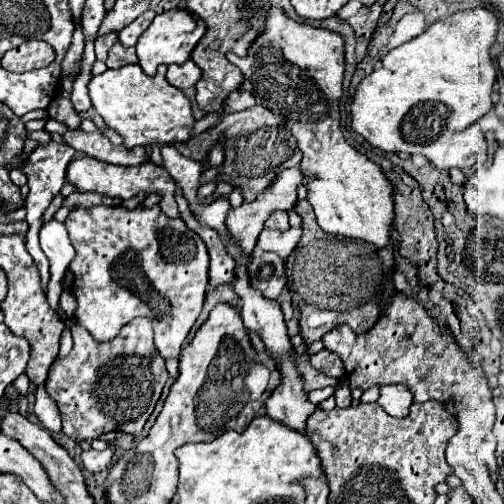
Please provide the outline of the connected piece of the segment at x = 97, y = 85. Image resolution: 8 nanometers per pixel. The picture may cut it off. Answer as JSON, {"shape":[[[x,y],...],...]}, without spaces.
{"shape":[[[138,65],[108,69],[106,73],[90,79],[88,91],[94,111],[124,139],[126,149],[152,143],[184,143],[190,139],[190,131],[194,127],[190,101],[180,89],[168,85],[166,65],[160,65],[154,77],[148,77]]]}

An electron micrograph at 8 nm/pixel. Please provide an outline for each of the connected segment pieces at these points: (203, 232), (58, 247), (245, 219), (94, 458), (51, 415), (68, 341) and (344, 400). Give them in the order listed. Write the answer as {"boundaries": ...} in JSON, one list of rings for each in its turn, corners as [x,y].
{"boundaries":[[[[176,185],[176,191],[174,191],[174,197],[178,201],[178,209],[180,209],[180,217],[184,219],[184,223],[188,225],[188,229],[196,231],[202,241],[206,243],[208,247],[208,255],[210,255],[210,271],[208,271],[208,283],[210,283],[210,289],[216,289],[220,285],[226,285],[226,283],[232,283],[234,277],[236,277],[236,261],[232,259],[232,255],[228,255],[226,247],[224,247],[224,241],[220,239],[220,235],[216,235],[216,229],[212,227],[204,227],[194,215],[192,215],[192,209],[188,207],[188,201],[184,199],[180,187]]],[[[50,219],[40,229],[40,247],[50,261],[50,283],[48,283],[47,300],[58,314],[59,298],[62,293],[64,273],[74,257],[74,247],[70,245],[68,231],[64,223]]],[[[290,167],[286,171],[282,171],[276,181],[266,187],[264,191],[258,193],[258,197],[252,201],[252,203],[242,203],[240,207],[232,208],[228,213],[226,219],[226,227],[229,229],[229,232],[232,237],[238,240],[239,246],[244,251],[246,255],[252,255],[254,251],[254,245],[258,241],[258,235],[264,227],[264,221],[268,219],[268,215],[276,209],[292,209],[296,205],[296,187],[302,183],[302,173],[300,173],[300,167]]],[[[108,447],[106,451],[88,449],[88,451],[84,451],[80,457],[82,457],[84,467],[86,467],[90,473],[98,473],[98,471],[102,471],[102,469],[106,469],[106,467],[110,465],[112,453],[114,453],[114,447]]],[[[44,387],[36,389],[36,403],[34,403],[34,415],[38,417],[38,421],[52,433],[60,433],[62,431],[62,421],[60,421],[60,413],[54,401],[50,401],[50,397],[46,395]]],[[[66,327],[61,334],[58,358],[62,358],[68,355],[68,353],[72,349],[72,346],[73,346],[72,335],[70,329]]],[[[338,385],[334,397],[336,397],[336,405],[338,405],[338,407],[350,407],[350,403],[352,403],[350,387],[348,387],[348,385]]]]}

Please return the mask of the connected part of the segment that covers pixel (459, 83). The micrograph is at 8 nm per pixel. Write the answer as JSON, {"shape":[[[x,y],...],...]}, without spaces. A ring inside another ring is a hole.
{"shape":[[[474,7],[454,13],[444,21],[432,23],[420,37],[392,49],[382,59],[382,67],[374,69],[360,81],[350,109],[352,129],[362,135],[372,147],[386,153],[424,155],[439,170],[470,168],[476,163],[478,149],[484,147],[484,133],[478,127],[472,127],[472,123],[476,123],[492,109],[490,95],[496,81],[496,69],[492,65],[490,53],[488,57],[482,55],[490,51],[496,39],[496,29],[496,15],[484,7]]]}

